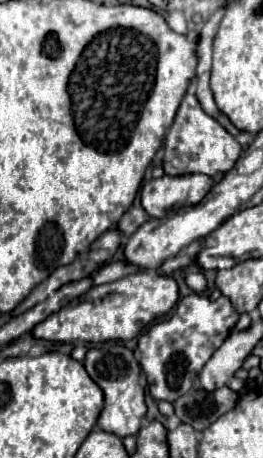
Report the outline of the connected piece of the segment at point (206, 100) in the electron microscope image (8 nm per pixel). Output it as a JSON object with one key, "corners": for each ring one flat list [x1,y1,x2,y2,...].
{"corners":[[204,73,204,75,200,75,198,77,198,85,196,85,196,97,198,97,198,101,200,101,200,105,202,105,202,109,210,115,210,117,214,117,216,121,220,121,226,129,230,129,232,131,232,123,228,121,228,117,216,107,216,103,214,103,214,97,212,97,212,91,210,91,210,85,208,85,208,79,210,79,210,75,208,73]]}

